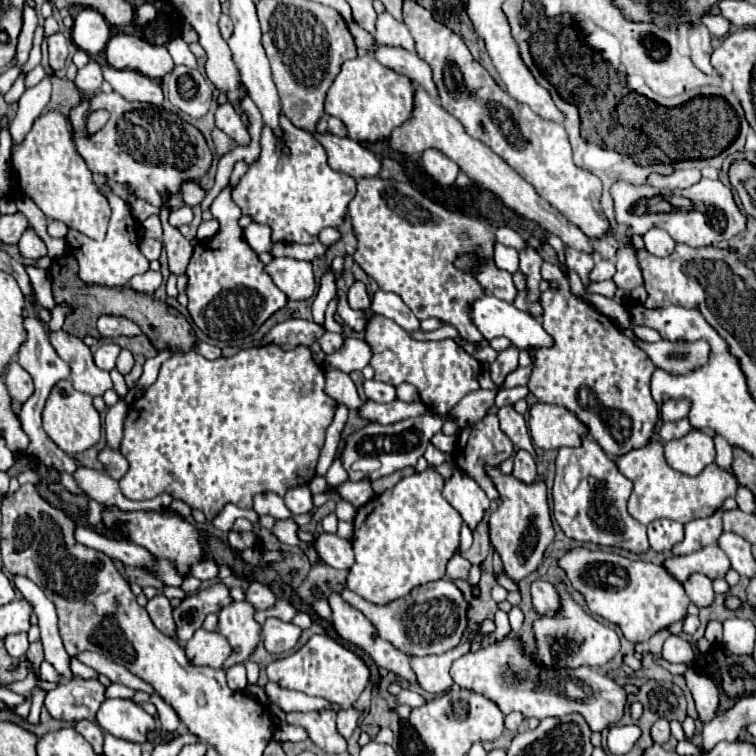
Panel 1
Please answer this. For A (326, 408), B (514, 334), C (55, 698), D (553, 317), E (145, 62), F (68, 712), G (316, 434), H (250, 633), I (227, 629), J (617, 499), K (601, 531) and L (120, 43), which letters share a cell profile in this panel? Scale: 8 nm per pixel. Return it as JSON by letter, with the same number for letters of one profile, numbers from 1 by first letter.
{"A":1,"B":2,"C":3,"D":4,"E":5,"F":3,"G":1,"H":6,"I":6,"J":7,"K":7,"L":5}

